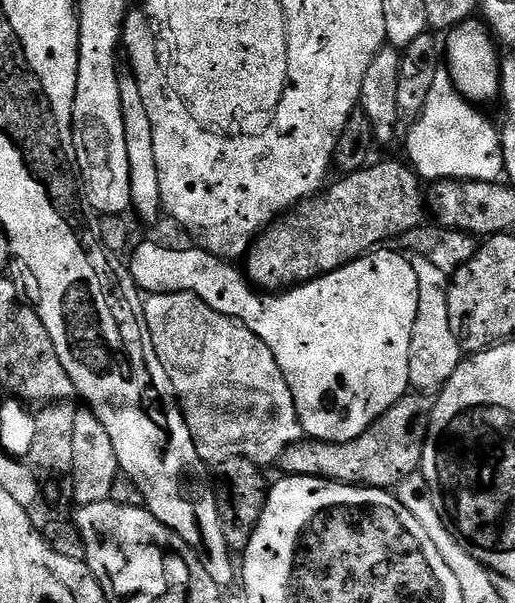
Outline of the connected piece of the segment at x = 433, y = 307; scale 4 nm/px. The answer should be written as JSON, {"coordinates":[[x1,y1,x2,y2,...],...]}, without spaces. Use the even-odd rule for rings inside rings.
{"coordinates":[[412,256,411,262,418,277,418,318,414,318,414,330,410,334,410,385,417,393,436,394,462,363,460,343,454,338,454,330,450,330,450,276,421,256]]}

